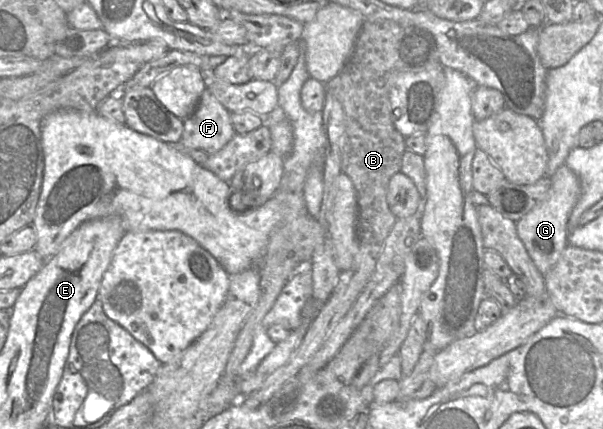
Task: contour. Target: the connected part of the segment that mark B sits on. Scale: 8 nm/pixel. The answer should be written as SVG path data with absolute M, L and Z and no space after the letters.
M392 20L365 21L358 33L354 49L349 60L334 78L324 84L325 91L333 94L340 102L345 115L345 131L342 137L341 172L352 181L357 194L358 203L358 250L351 269L340 271L336 286L327 301L314 316L304 338L291 359L281 368L272 373L260 389L240 399L249 408L257 408L266 403L273 394L313 358L323 341L327 339L337 323L353 306L366 284L370 280L384 241L391 228L398 220L391 212L387 203L387 191L390 178L400 172L402 156L407 150L405 137L395 128L391 118L389 100L390 76L399 71L422 71L426 66L440 63L434 36L427 30L411 25L403 25Z

